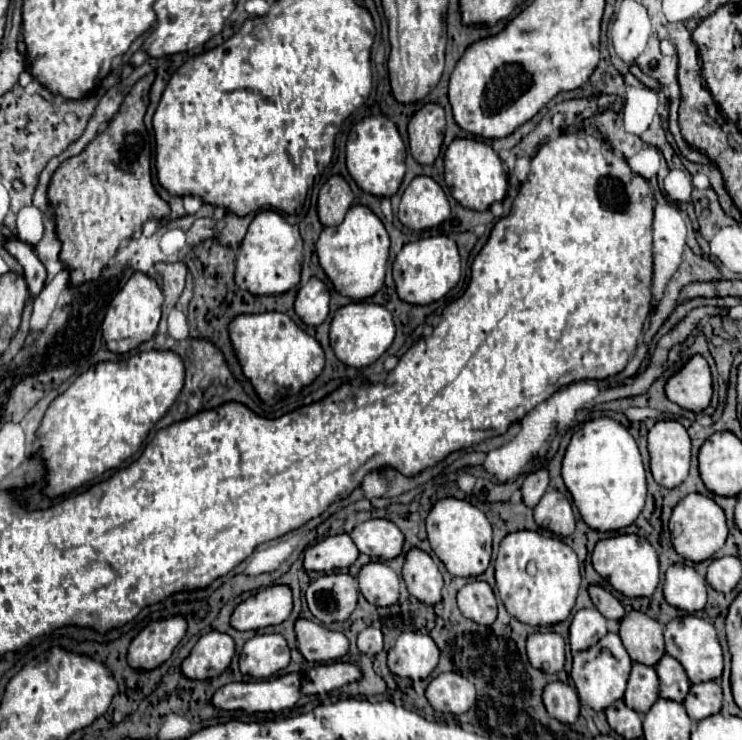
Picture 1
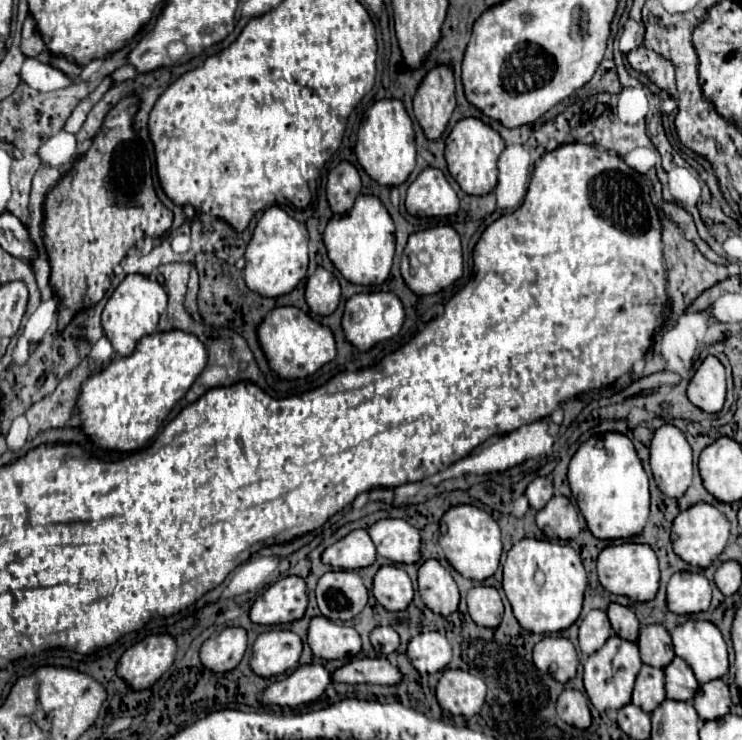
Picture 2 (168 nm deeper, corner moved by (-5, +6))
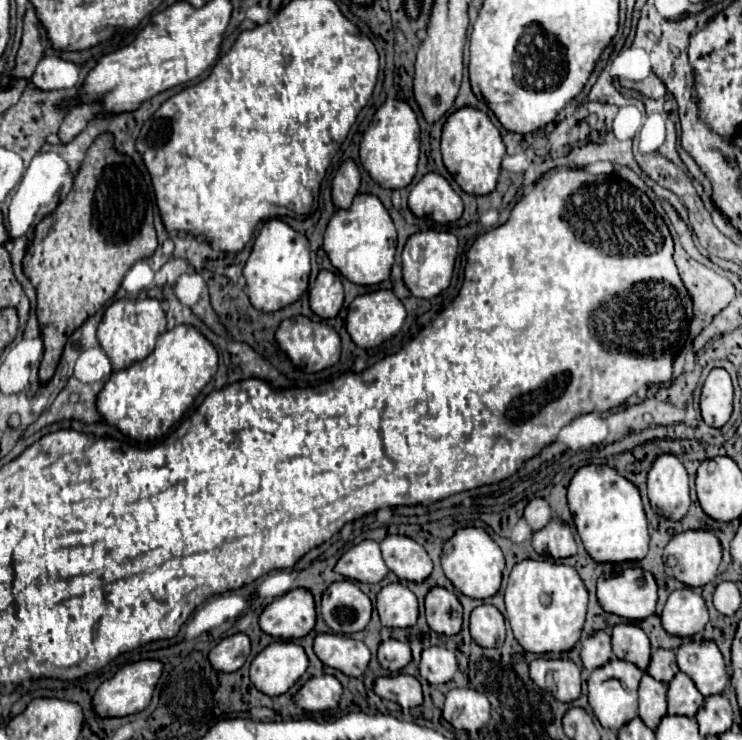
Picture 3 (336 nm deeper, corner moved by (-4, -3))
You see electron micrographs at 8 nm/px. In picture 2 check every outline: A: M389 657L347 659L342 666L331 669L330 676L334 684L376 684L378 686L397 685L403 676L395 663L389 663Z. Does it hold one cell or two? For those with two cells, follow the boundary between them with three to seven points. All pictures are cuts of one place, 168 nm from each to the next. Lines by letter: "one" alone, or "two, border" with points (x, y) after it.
A: one

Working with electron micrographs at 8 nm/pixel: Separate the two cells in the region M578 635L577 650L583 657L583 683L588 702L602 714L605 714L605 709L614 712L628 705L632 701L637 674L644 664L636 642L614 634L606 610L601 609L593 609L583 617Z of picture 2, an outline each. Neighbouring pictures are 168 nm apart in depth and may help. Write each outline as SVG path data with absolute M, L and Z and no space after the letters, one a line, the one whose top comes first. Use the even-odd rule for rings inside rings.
M593 609L589 611L579 626L579 642L577 644L579 655L586 657L595 653L612 634L614 632L609 618L607 618L606 610Z
M612 634L604 645L595 653L583 657L583 683L585 694L595 709L605 714L605 709L614 712L632 701L632 691L641 666L640 651L636 642L623 639L617 634Z

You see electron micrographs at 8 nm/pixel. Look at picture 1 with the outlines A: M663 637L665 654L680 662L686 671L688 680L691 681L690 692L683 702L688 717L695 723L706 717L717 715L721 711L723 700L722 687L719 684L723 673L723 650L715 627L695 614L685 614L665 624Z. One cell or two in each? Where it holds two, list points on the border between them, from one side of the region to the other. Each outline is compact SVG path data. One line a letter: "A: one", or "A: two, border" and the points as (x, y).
A: two, border (718, 681), (715, 679), (691, 684)

